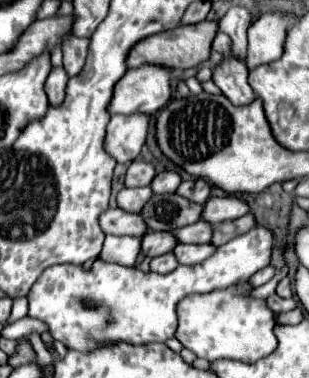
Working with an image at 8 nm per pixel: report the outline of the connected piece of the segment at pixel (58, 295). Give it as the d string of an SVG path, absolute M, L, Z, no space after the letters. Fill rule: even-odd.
M256 226L216 248L216 252L196 266L178 266L170 274L154 274L132 270L120 264L96 260L90 270L70 264L48 268L30 290L28 316L44 320L54 340L62 340L68 348L88 352L100 348L102 340L122 340L128 344L166 342L178 326L176 306L190 294L206 294L234 284L244 284L252 274L270 264L272 232ZM86 300L100 302L98 310L84 308Z

